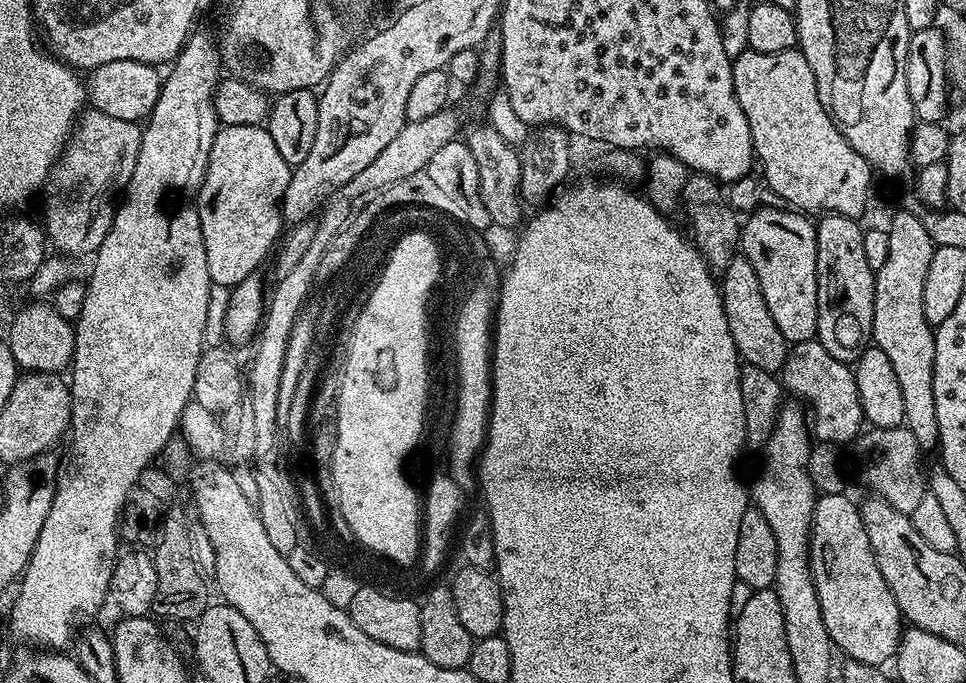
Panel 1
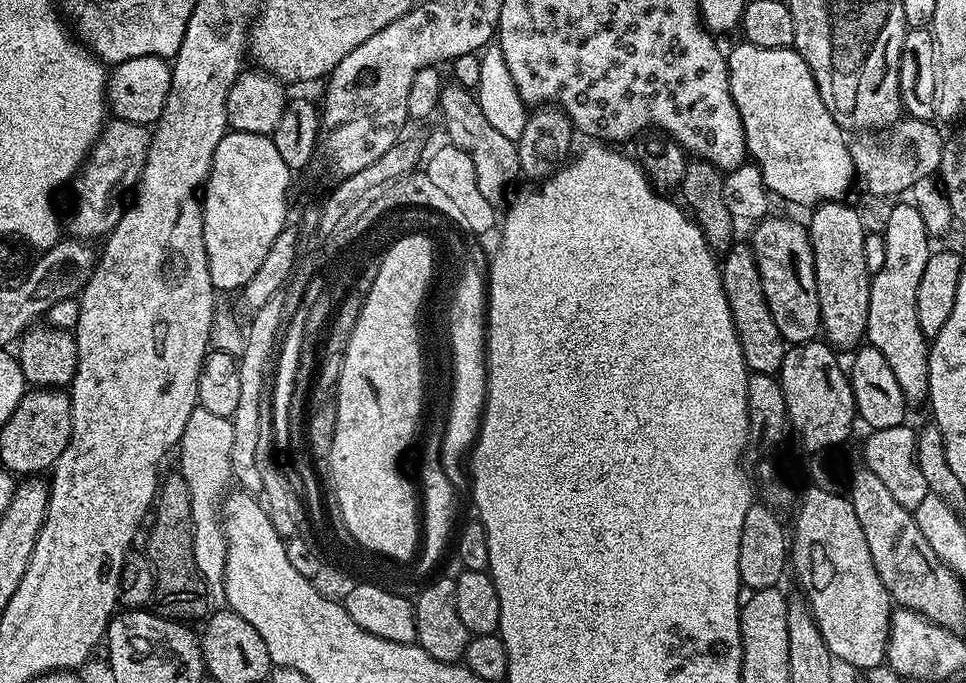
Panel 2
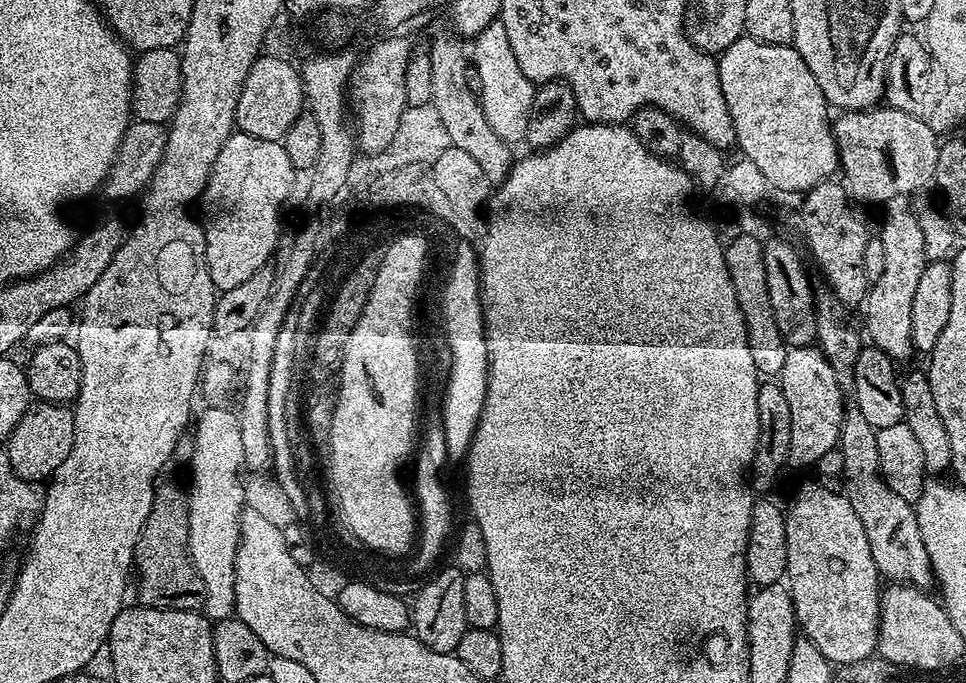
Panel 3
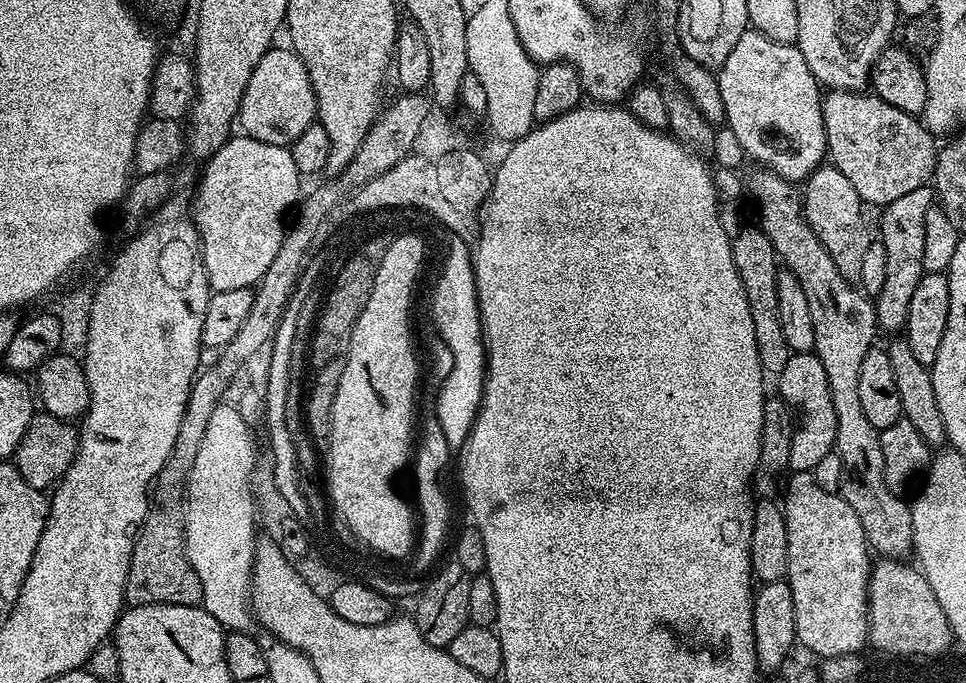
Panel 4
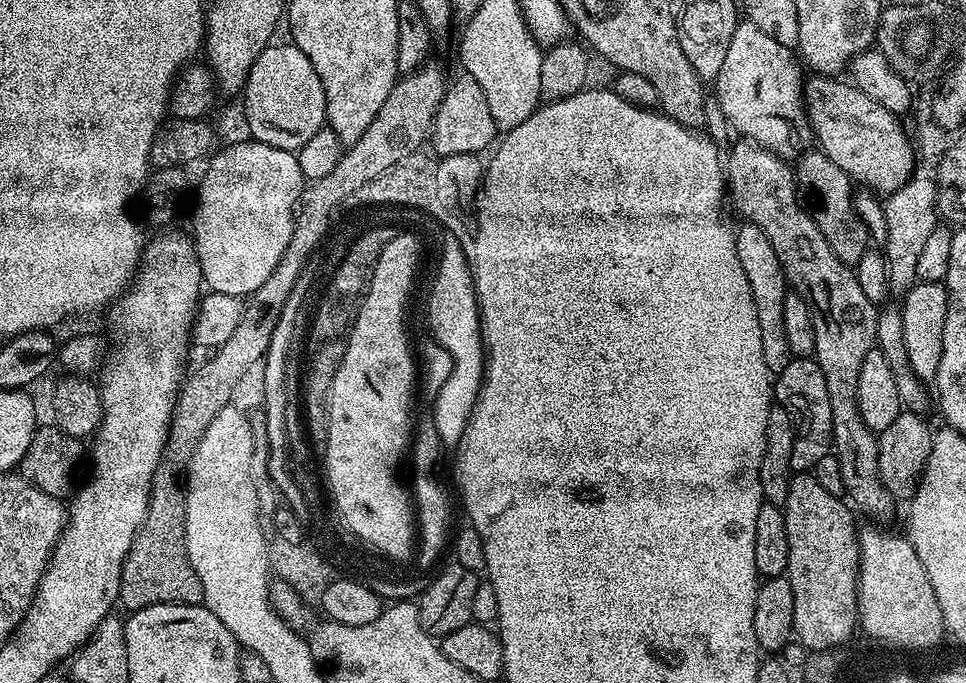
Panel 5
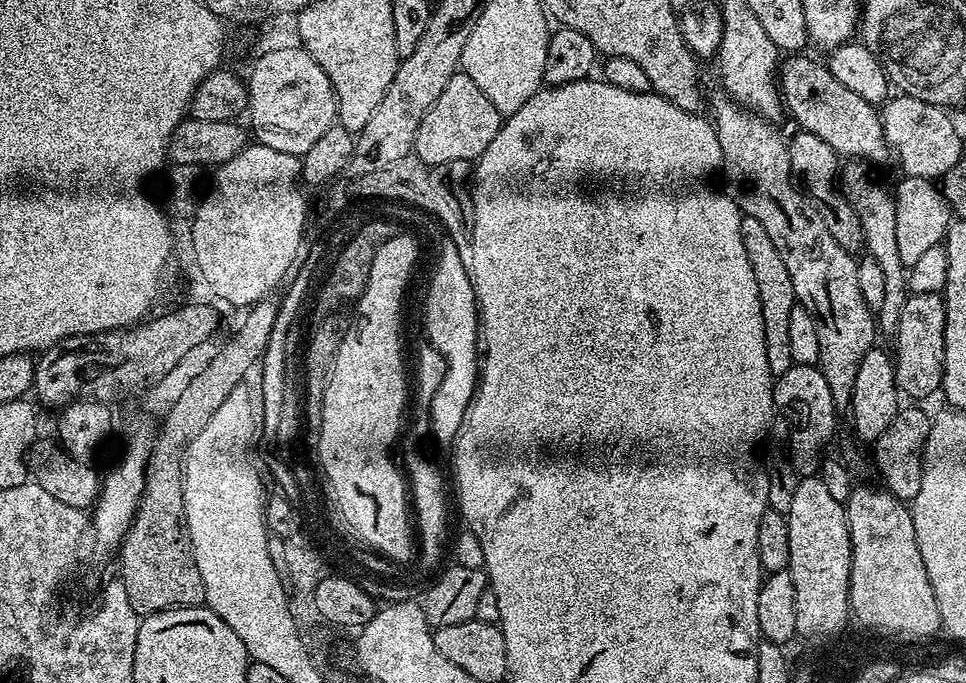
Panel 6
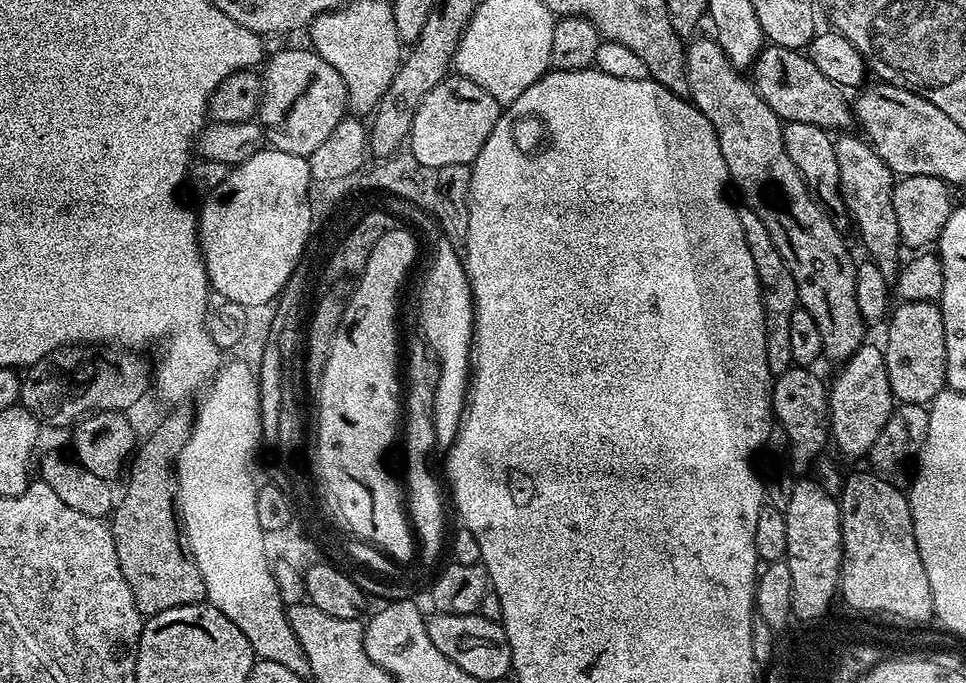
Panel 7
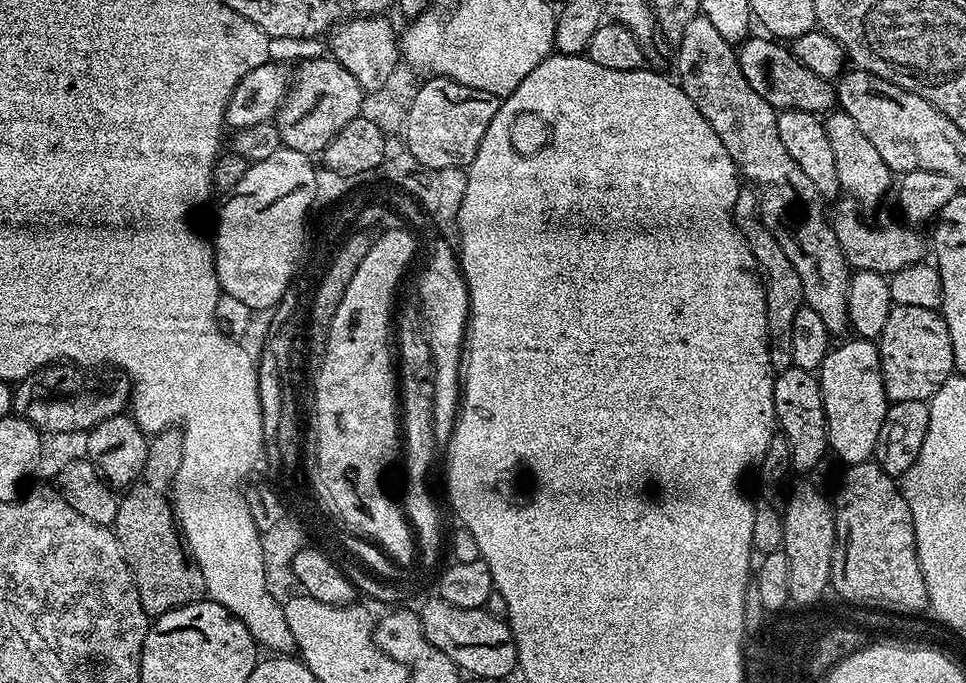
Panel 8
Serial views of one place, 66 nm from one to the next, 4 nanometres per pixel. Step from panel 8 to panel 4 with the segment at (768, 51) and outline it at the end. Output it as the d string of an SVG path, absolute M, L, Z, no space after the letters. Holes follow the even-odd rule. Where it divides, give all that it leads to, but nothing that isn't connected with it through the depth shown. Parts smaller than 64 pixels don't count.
M832 90L823 97L824 129L828 143L826 156L831 167L846 174L850 186L854 186L861 202L865 205L883 206L894 202L894 198L902 198L902 194L910 194L910 190L925 187L933 179L938 144L935 144L933 134L917 117L898 110L898 106L890 106L890 102L886 102L881 96L860 95L864 94Z

